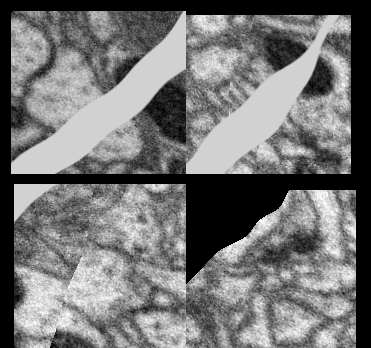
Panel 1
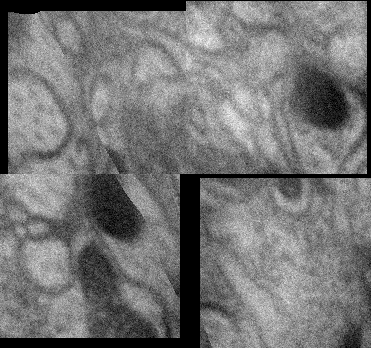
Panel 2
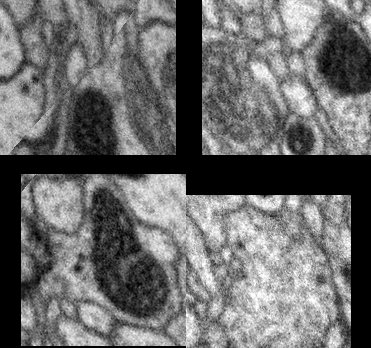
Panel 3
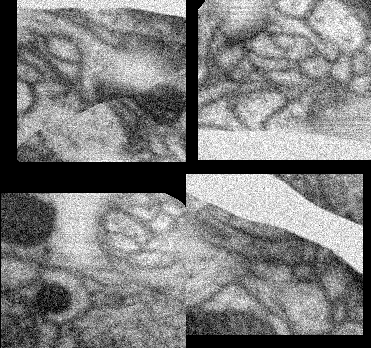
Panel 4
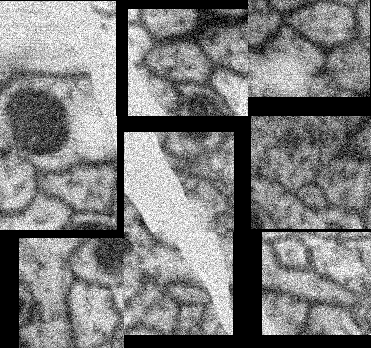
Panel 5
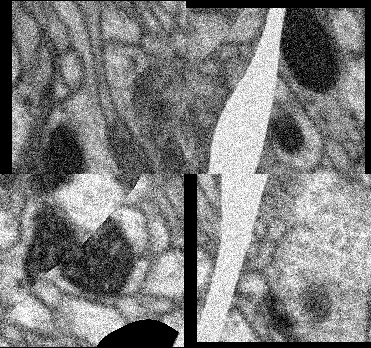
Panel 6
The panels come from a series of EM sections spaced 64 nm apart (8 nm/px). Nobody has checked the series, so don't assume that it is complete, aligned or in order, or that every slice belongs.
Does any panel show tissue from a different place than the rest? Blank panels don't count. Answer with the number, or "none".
5

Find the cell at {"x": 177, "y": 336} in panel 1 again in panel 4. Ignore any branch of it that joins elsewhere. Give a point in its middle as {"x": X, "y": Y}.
{"x": 308, "y": 310}

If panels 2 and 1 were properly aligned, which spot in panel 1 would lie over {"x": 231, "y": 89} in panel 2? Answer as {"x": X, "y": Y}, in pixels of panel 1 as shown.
{"x": 186, "y": 123}

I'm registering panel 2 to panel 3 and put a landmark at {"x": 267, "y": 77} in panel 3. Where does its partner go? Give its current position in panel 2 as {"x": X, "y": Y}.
{"x": 233, "y": 116}

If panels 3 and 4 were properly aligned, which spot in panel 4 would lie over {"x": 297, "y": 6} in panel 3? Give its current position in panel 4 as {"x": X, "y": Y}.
{"x": 333, "y": 15}

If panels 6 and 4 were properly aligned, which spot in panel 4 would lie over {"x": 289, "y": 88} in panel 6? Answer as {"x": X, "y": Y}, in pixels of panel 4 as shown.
{"x": 21, "y": 259}

